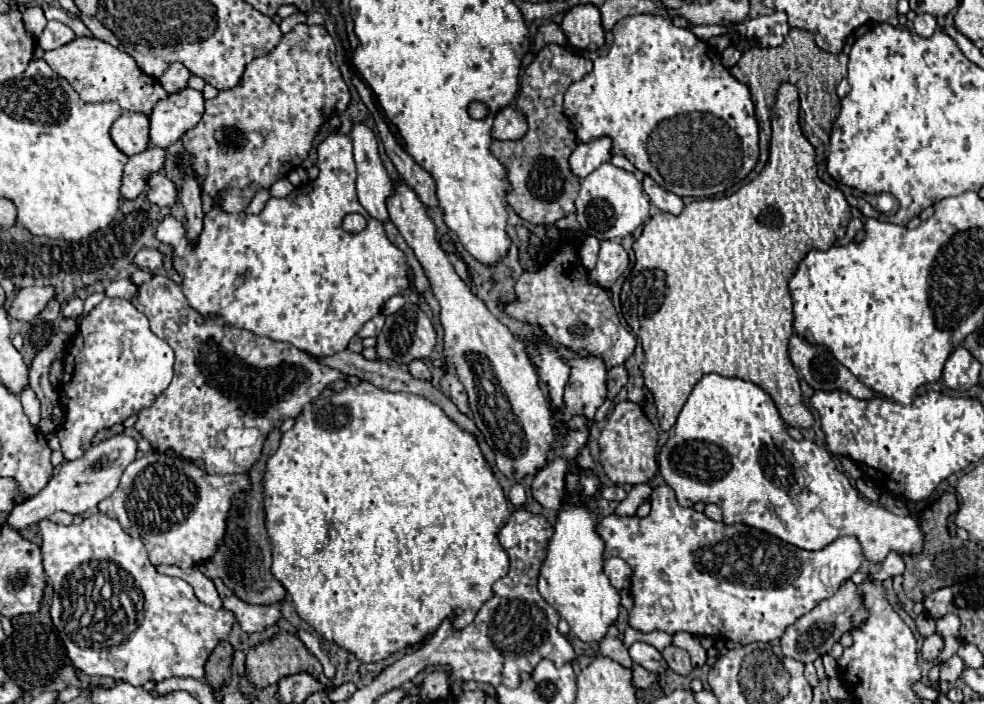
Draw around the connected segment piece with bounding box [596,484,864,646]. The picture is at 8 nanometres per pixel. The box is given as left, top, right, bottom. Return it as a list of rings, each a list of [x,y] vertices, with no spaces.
[[[666,484],[652,488],[650,506],[652,510],[646,518],[608,514],[596,528],[606,544],[604,558],[618,556],[632,568],[634,608],[628,614],[628,624],[638,632],[690,632],[696,636],[726,638],[742,646],[778,640],[786,626],[794,624],[822,600],[834,596],[862,564],[864,554],[854,536],[836,538],[818,552],[800,550],[764,530],[740,522],[714,522],[694,508],[682,508],[676,502],[676,494]]]

